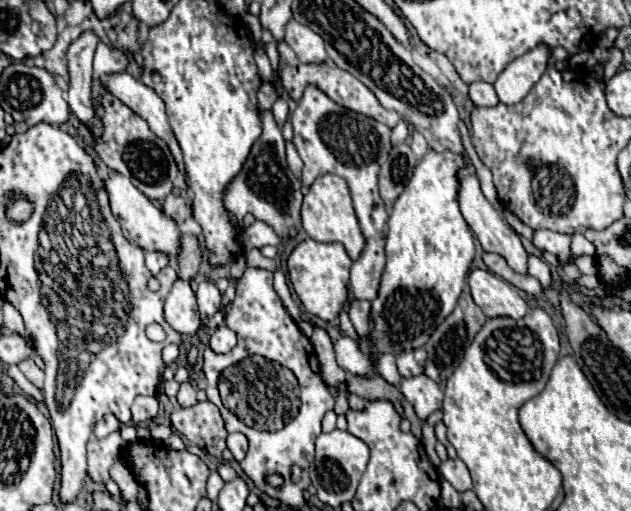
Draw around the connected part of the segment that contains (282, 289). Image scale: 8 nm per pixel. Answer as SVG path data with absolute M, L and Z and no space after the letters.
M275 270L275 292L277 292L279 298L283 300L283 306L287 308L287 312L289 312L293 318L301 320L301 310L295 306L295 302L293 302L293 298L291 298L291 292L289 292L289 286L287 286L287 278L285 278L285 274L283 274L281 270Z

